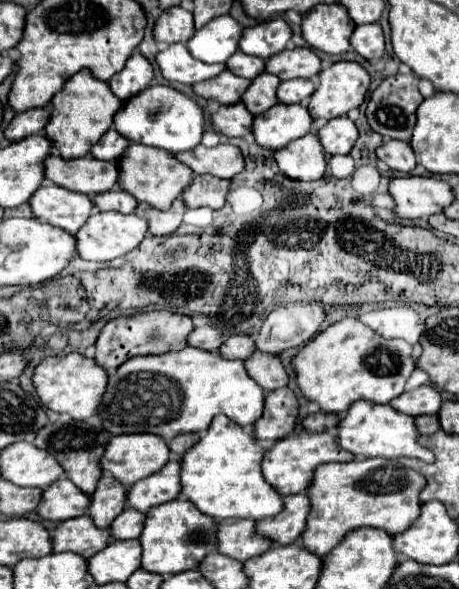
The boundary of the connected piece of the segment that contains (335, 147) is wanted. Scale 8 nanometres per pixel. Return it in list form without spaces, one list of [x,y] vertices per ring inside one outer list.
[[[337,117],[321,127],[317,135],[327,155],[347,155],[357,141],[357,127],[347,117]]]

